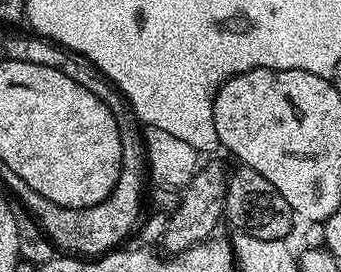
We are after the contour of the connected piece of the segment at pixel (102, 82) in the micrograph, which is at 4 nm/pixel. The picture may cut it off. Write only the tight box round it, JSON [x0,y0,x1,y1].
[22,37,148,243]

